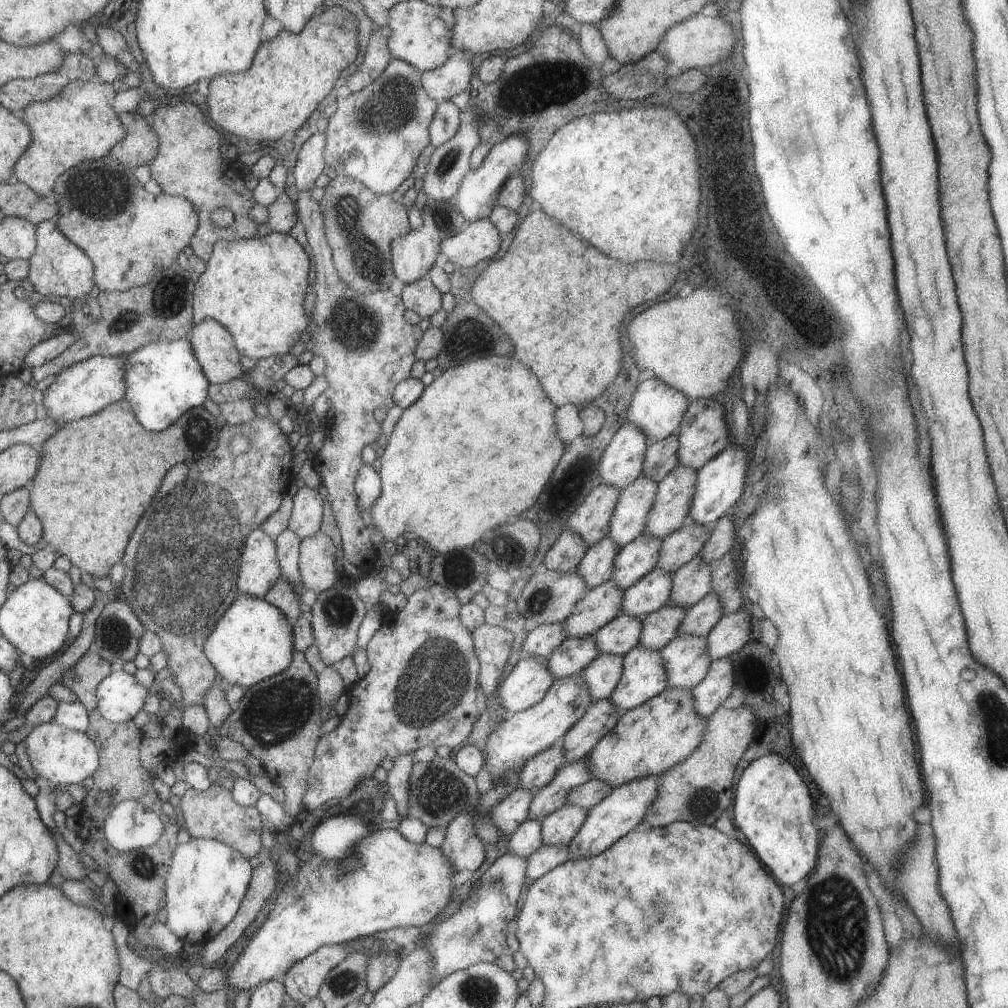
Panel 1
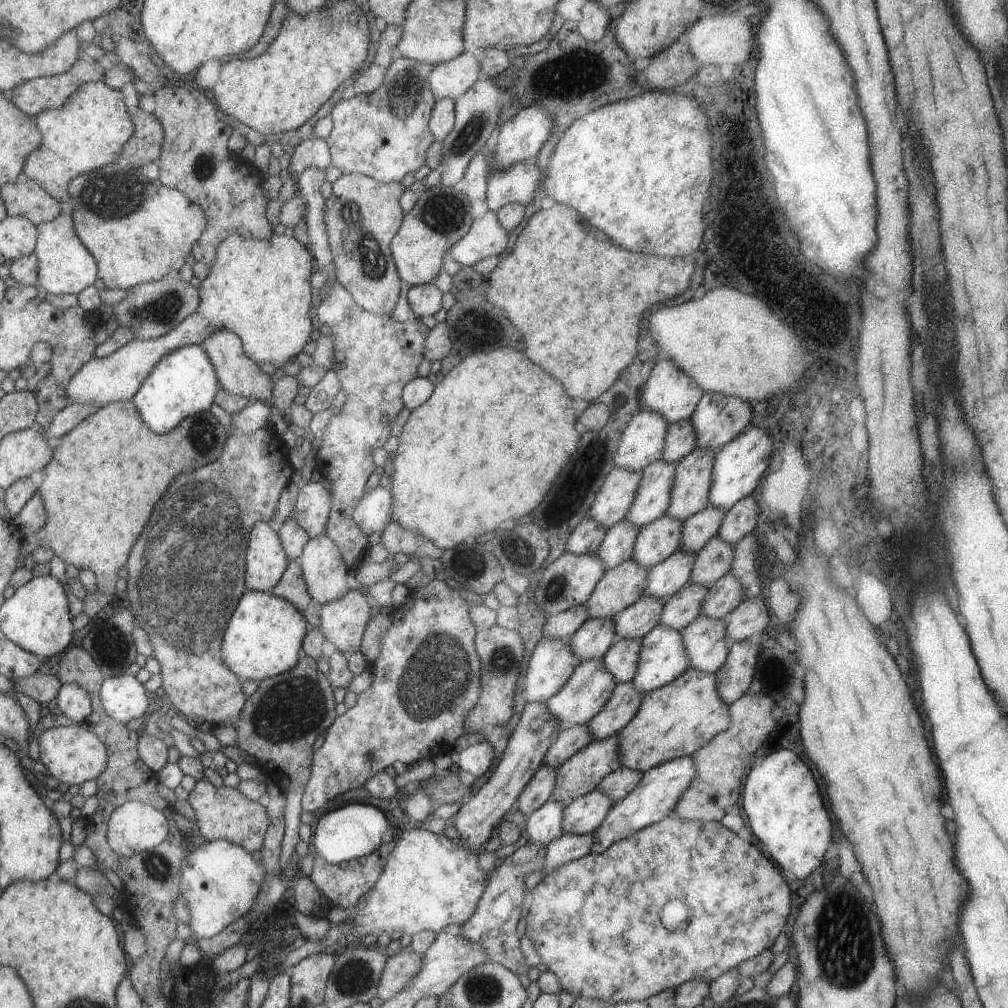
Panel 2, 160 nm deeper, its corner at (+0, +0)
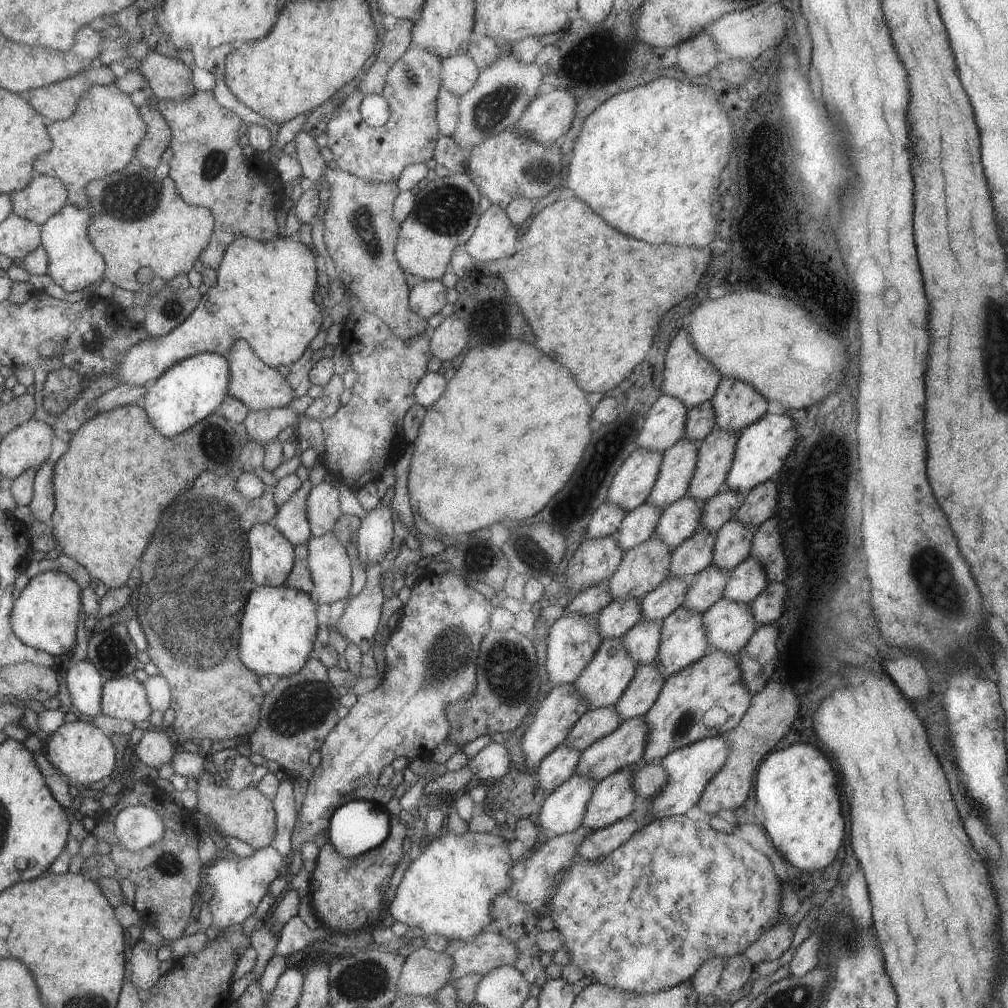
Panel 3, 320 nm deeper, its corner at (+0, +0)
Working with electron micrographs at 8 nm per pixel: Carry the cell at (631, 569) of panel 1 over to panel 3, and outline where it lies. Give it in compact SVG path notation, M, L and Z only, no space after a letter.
M685 496L664 507L652 536L659 538L672 551L699 528L703 504L704 502Z

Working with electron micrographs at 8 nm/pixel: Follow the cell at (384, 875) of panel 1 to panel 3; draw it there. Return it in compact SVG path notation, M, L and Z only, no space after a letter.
M466 831L463 834L453 834L451 832L443 832L435 837L428 837L428 839L419 847L421 849L417 849L417 853L415 854L414 859L411 861L411 864L407 867L403 876L401 877L401 881L397 886L394 899L389 902L388 911L394 920L398 920L399 922L403 922L403 924L407 924L408 928L411 929L413 926L417 926L420 928L424 934L427 935L436 935L444 936L449 940L459 939L462 941L472 940L475 938L481 930L492 921L490 917L490 907L492 906L492 900L494 896L498 894L505 893L510 887L510 883L512 882L512 878L509 877L509 868L511 868L511 862L513 860L509 857L509 852L507 851L507 842L503 840L503 838L499 838L499 834L495 834L494 832L487 833L474 833L470 831Z

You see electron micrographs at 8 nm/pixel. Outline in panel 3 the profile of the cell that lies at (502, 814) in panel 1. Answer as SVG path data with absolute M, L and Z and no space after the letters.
M559 745L541 760L536 768L537 784L539 788L550 793L558 786L561 786L577 768L581 753L575 748Z

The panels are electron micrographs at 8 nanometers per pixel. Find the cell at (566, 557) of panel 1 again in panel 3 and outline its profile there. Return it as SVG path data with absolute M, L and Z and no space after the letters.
M603 502L591 516L591 522L585 528L585 539L614 537L619 528L620 520L626 514L613 502Z

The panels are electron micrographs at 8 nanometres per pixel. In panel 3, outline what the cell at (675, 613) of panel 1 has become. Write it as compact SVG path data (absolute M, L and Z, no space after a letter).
M713 564L706 566L697 574L683 576L687 592L685 592L685 600L681 602L681 608L702 614L716 600L721 599L727 578L729 578L728 573L717 570L717 566Z

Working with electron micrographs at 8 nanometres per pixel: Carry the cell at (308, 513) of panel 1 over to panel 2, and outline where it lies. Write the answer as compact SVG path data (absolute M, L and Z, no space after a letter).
M316 476L309 483L299 485L290 518L297 522L308 538L317 537L325 532L330 502L326 482Z

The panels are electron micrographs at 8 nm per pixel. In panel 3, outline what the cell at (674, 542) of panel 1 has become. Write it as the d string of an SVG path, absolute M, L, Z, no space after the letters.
M723 488L713 497L706 500L699 516L699 528L716 532L716 530L725 524L730 518L735 517L737 508L741 506L743 495Z

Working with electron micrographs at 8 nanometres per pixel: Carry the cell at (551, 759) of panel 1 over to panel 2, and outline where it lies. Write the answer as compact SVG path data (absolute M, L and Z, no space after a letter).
M585 723L567 729L559 729L555 740L543 756L543 763L557 769L565 760L592 741L593 736Z

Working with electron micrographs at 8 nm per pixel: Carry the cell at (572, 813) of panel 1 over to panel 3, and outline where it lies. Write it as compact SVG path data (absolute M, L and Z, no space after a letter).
M631 768L613 772L595 783L587 800L580 825L594 831L627 816L635 808L635 790L631 786Z

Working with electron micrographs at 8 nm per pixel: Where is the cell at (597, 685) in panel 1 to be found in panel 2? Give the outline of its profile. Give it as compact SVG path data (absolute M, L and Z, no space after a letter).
M616 639L602 657L603 670L609 672L615 684L629 682L635 675L639 642L641 639Z

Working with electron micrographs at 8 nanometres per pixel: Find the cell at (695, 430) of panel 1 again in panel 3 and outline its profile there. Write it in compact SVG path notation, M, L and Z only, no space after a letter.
M722 378L709 402L715 428L733 432L750 426L762 418L767 410L767 400L757 390L735 378Z

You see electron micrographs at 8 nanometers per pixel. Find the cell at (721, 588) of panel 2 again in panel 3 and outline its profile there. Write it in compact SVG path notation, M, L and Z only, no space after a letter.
M747 557L742 560L728 575L721 599L725 598L737 604L749 603L768 583L763 566L755 558Z

